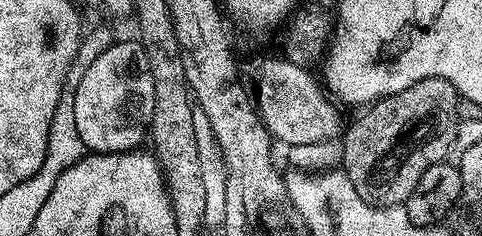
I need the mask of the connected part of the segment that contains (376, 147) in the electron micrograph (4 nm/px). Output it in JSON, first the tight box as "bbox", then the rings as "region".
{"bbox":[341,77,459,210],"region":[[[434,77],[419,79],[419,83],[411,83],[407,91],[380,97],[362,112],[365,114],[350,129],[348,126],[344,130],[345,146],[341,149],[341,157],[345,160],[343,171],[351,179],[355,191],[359,191],[359,195],[368,205],[377,205],[383,210],[404,206],[411,191],[415,191],[415,183],[423,179],[423,171],[427,171],[427,167],[444,161],[447,149],[451,147],[453,141],[458,140],[459,121],[454,113],[458,105],[459,94],[450,81]]]}

